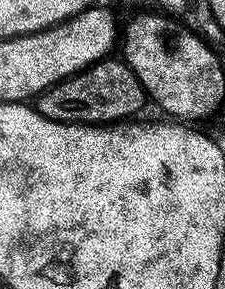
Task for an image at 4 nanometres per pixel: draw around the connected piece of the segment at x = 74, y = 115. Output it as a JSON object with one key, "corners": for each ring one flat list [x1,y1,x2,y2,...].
{"corners":[[109,57,102,63,96,63,90,69,86,69,80,75,70,77,62,81,57,87,51,87,44,95,35,100,34,106,42,117,50,121,58,121,61,125,68,123,84,123,85,128,101,125,120,125,125,121,132,121,144,106,149,106,150,100,142,81,128,68,127,63,116,57]]}

